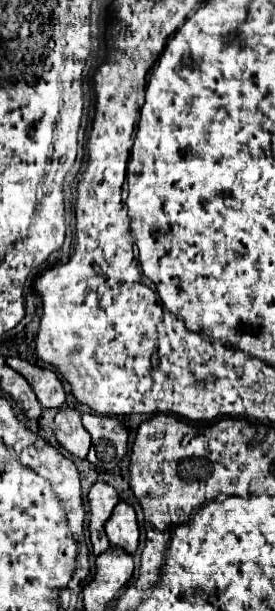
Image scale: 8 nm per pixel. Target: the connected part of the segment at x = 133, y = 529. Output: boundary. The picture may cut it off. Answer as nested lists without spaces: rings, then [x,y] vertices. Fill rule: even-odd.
[[[119,502],[107,520],[107,538],[111,548],[123,548],[127,554],[135,554],[139,546],[139,526],[135,518],[135,510],[127,502]]]

